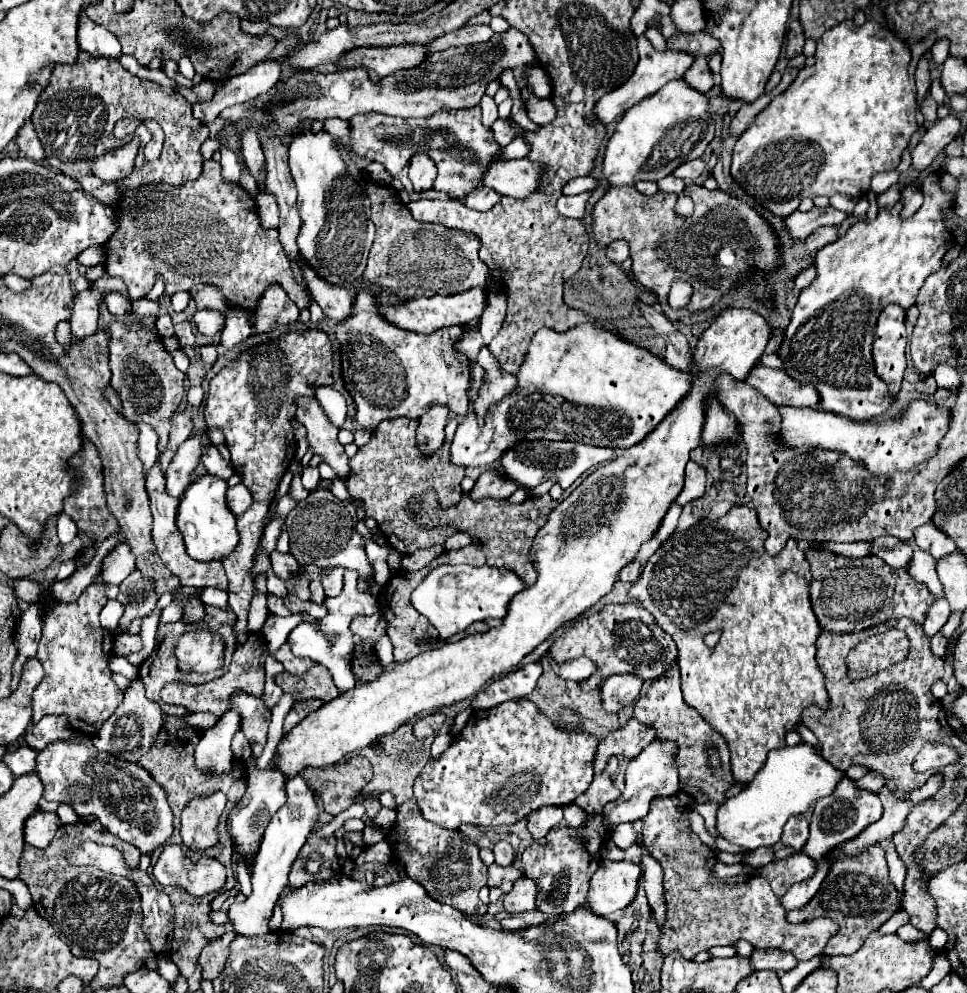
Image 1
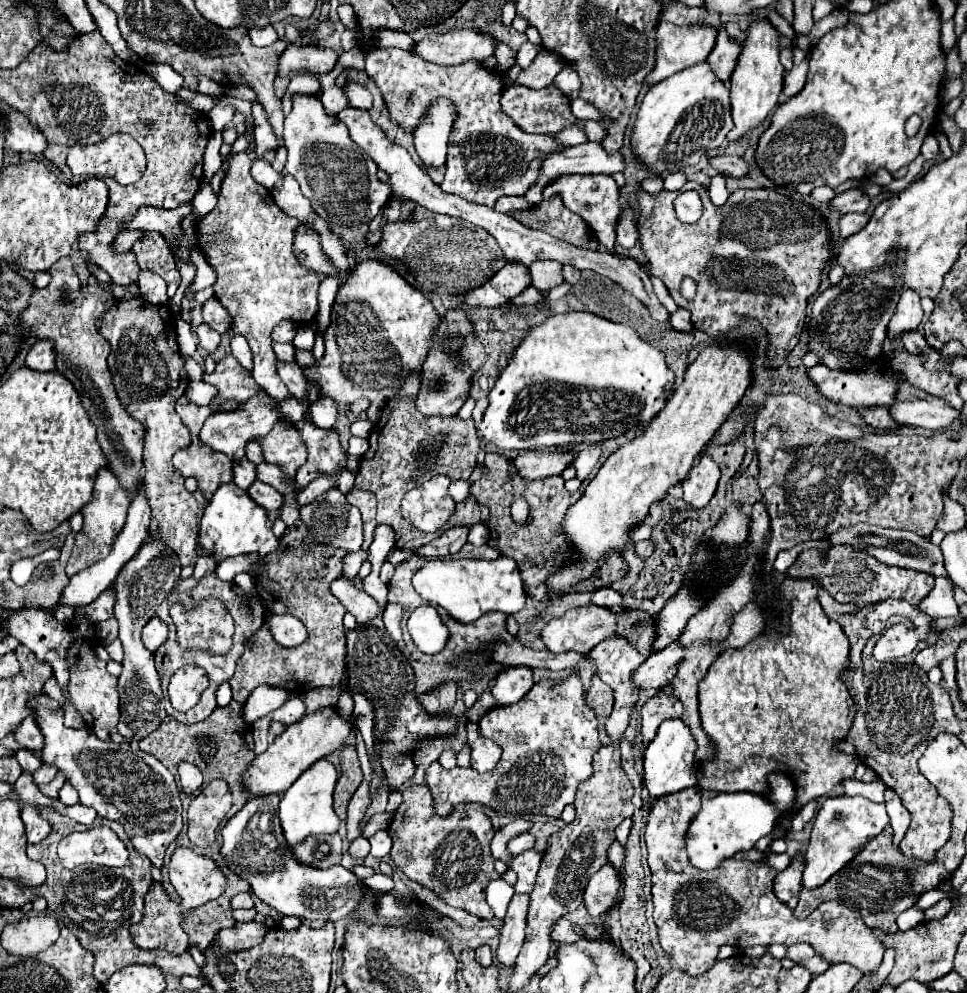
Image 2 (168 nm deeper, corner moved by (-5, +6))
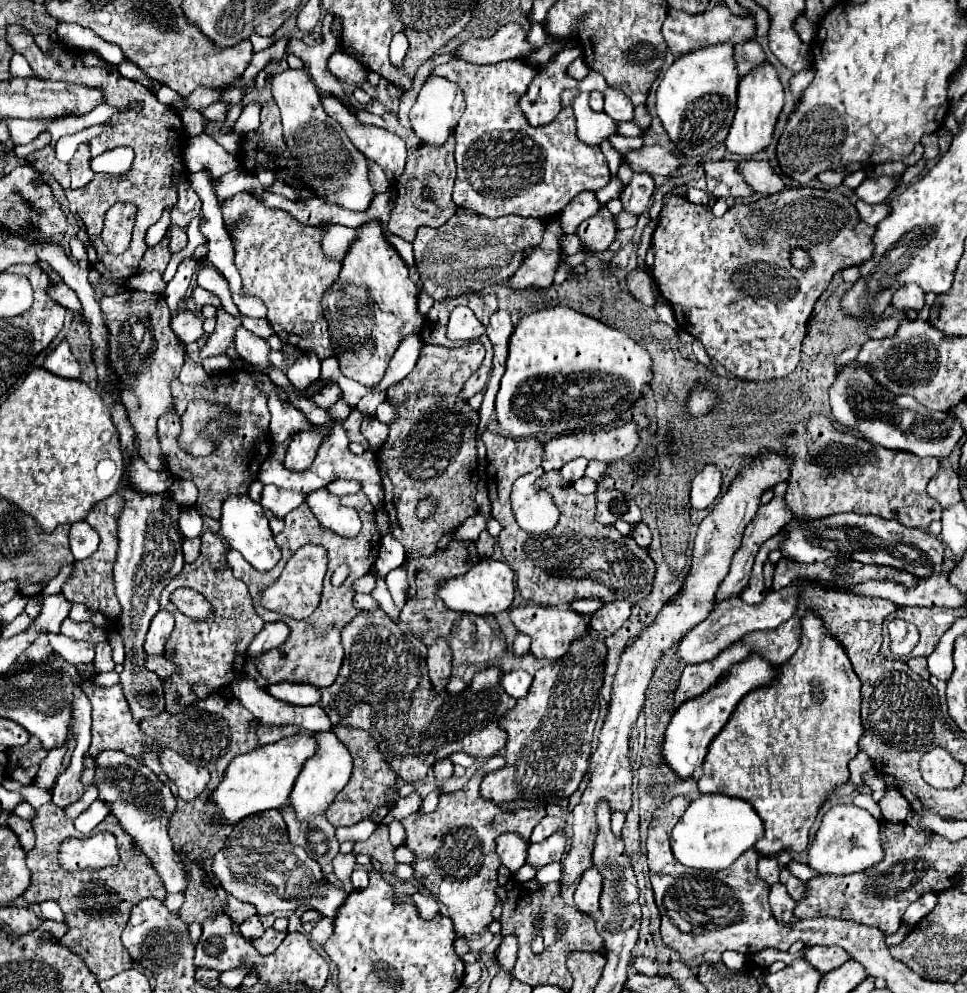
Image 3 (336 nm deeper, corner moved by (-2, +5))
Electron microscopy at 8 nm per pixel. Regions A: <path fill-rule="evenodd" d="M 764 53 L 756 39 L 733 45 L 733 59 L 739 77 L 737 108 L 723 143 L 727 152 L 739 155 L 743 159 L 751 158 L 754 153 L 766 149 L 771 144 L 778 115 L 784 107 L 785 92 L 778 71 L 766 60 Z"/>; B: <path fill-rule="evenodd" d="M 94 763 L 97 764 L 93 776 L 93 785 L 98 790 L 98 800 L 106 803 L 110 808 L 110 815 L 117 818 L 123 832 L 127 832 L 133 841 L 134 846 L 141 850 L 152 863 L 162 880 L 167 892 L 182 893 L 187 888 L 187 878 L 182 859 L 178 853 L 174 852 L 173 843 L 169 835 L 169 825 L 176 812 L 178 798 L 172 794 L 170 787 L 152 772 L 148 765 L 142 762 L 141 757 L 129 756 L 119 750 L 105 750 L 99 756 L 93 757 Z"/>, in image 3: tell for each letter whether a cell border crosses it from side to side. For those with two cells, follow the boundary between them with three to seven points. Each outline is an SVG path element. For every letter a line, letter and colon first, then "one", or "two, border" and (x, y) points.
A: two, border (767, 61), (761, 62), (739, 79)
B: one

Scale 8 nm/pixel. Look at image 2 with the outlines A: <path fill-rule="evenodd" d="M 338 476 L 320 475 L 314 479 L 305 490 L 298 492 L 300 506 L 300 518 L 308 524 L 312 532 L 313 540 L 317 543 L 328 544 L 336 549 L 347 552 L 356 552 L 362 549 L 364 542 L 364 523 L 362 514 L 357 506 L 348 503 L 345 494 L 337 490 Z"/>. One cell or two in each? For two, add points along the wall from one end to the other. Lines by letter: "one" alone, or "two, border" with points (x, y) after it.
A: two, border (336, 490), (327, 490), (310, 503), (301, 505)

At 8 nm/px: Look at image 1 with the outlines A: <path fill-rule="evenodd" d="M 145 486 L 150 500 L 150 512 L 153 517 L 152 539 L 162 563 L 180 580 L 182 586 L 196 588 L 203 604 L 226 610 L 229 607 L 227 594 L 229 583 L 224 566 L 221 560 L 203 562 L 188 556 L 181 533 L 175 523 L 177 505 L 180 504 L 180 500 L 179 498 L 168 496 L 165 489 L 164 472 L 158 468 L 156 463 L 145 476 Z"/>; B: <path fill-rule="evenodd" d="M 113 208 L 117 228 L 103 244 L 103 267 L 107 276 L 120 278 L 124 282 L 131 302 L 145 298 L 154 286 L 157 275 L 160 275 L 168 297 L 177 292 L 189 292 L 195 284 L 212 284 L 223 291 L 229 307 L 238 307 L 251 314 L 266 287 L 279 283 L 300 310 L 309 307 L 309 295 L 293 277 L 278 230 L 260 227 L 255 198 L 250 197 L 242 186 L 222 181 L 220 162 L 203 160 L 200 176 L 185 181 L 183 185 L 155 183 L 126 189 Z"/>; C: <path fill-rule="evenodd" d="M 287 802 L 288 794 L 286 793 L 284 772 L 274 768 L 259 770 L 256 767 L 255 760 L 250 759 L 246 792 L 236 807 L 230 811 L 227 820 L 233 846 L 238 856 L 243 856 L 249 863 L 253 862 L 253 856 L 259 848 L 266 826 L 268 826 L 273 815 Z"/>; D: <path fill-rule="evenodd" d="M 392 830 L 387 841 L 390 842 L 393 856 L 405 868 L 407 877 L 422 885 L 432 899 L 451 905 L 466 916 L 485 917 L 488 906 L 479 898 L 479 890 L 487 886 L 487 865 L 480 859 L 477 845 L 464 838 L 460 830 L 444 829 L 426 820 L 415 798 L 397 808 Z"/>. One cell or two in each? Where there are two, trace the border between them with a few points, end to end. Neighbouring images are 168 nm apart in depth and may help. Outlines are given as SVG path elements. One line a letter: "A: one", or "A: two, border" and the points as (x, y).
A: two, border (196, 588), (216, 586), (226, 592)
B: one
C: one
D: one

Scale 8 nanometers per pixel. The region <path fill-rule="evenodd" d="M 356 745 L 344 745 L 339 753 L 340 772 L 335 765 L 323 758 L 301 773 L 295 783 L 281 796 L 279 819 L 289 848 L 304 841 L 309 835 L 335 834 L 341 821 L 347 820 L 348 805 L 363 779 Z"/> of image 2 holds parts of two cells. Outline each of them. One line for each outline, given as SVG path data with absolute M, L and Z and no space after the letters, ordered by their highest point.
M344 745L339 753L338 780L334 789L334 810L340 821L347 820L348 805L363 779L356 745Z
M323 758L301 773L295 783L281 796L279 819L289 848L304 841L309 835L335 834L340 831L339 817L334 810L334 789L338 780L335 765Z

